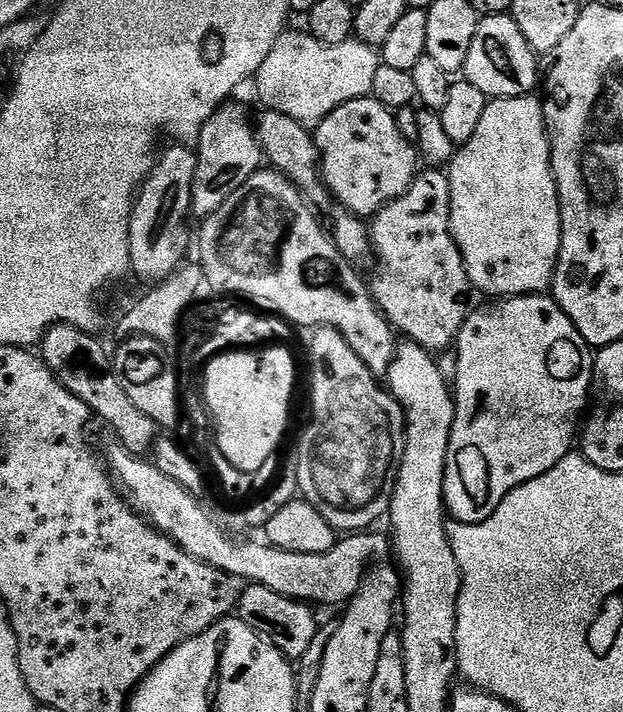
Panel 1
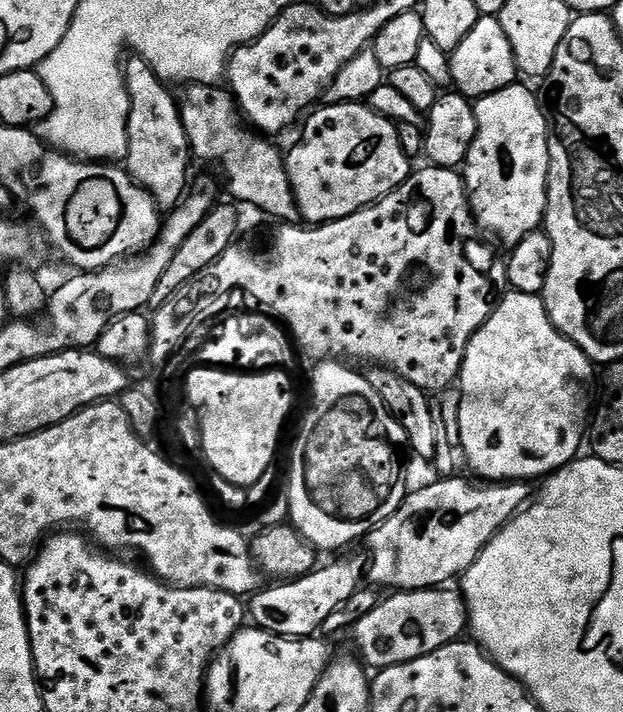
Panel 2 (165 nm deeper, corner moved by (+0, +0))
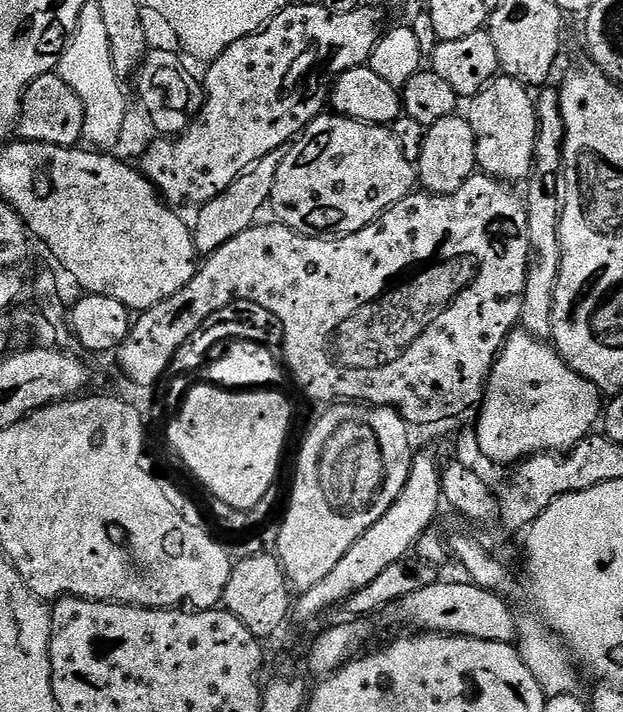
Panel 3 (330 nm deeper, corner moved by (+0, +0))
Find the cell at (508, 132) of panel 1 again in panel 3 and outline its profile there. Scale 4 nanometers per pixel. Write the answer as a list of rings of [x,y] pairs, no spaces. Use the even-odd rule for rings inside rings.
[[[500,74],[478,95],[471,97],[466,119],[476,135],[476,162],[481,173],[505,182],[524,182],[532,175],[536,100],[528,92],[531,91],[525,85]]]

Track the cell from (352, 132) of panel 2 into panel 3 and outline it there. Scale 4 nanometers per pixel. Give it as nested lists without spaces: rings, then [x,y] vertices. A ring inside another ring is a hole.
[[[322,114],[309,124],[299,136],[296,137],[294,143],[286,151],[285,158],[282,160],[281,166],[278,168],[277,178],[274,180],[274,188],[270,201],[270,208],[276,211],[275,219],[286,225],[288,228],[300,232],[304,236],[349,236],[358,230],[365,228],[370,222],[374,222],[382,213],[388,211],[397,204],[402,198],[412,195],[418,184],[418,172],[408,159],[409,153],[396,139],[395,131],[389,130],[387,127],[378,124],[364,124],[361,120],[352,120],[349,116],[339,114]]]

